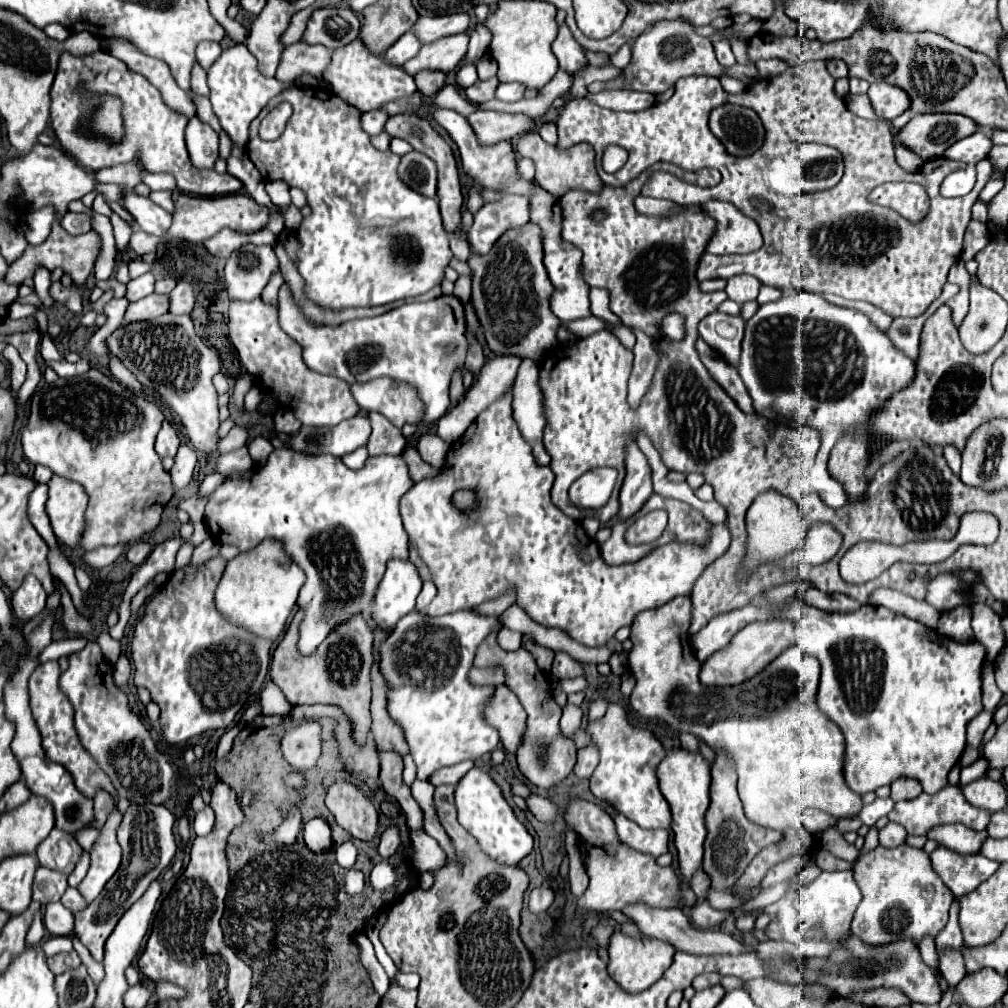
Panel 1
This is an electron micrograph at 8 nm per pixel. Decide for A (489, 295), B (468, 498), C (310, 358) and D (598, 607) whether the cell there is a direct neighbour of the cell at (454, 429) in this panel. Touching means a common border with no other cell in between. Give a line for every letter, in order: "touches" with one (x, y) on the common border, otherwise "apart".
A: touches (507, 355)
B: apart
C: touches (442, 415)
D: touches (477, 416)

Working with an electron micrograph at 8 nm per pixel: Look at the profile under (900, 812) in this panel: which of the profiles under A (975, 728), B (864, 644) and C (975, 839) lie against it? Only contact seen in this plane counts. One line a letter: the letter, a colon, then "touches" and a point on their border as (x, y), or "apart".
A: apart
B: touches (936, 793)
C: touches (944, 825)

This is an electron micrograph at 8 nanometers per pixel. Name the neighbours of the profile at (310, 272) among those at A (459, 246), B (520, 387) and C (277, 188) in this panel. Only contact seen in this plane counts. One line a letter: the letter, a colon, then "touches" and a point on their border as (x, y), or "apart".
A: touches (449, 245)
B: apart
C: touches (280, 179)

